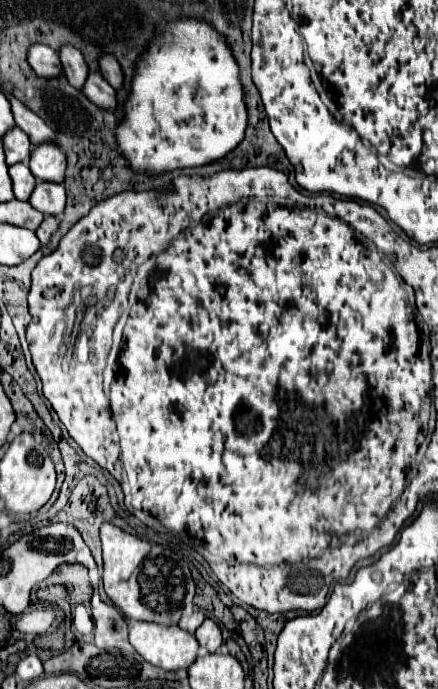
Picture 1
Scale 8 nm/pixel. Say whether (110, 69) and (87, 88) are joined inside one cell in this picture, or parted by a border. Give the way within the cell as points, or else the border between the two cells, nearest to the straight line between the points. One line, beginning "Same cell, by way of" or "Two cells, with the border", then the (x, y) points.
Two cells, with the border (99, 71), (103, 75), (103, 78), (106, 79), (106, 81), (108, 81), (108, 83), (110, 83), (110, 85), (115, 90), (118, 91)

